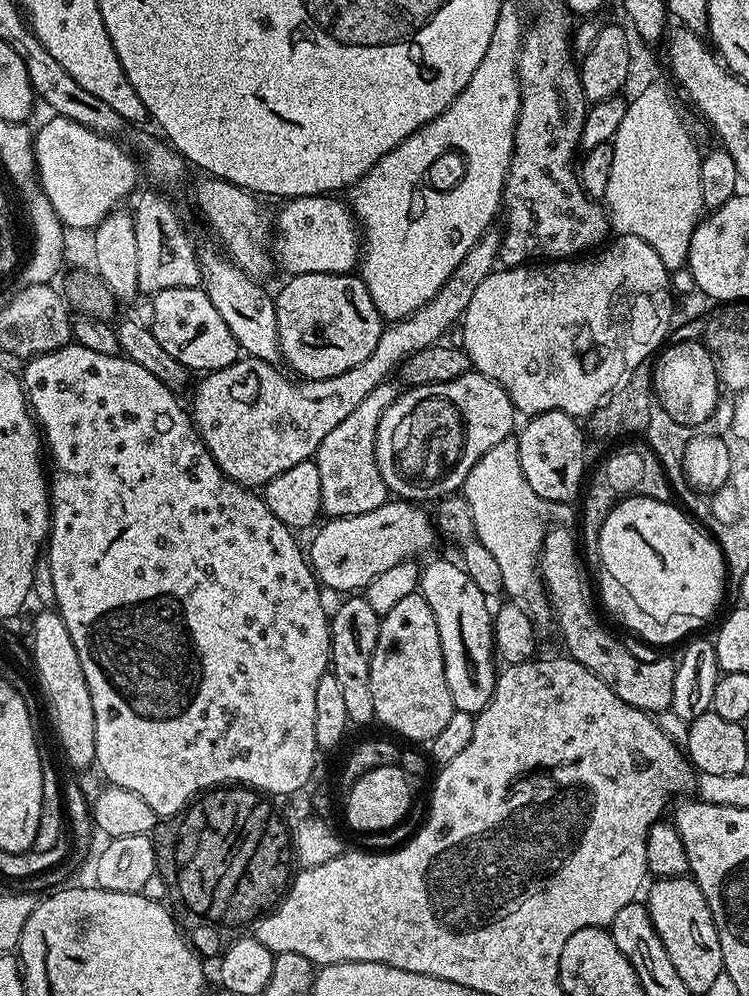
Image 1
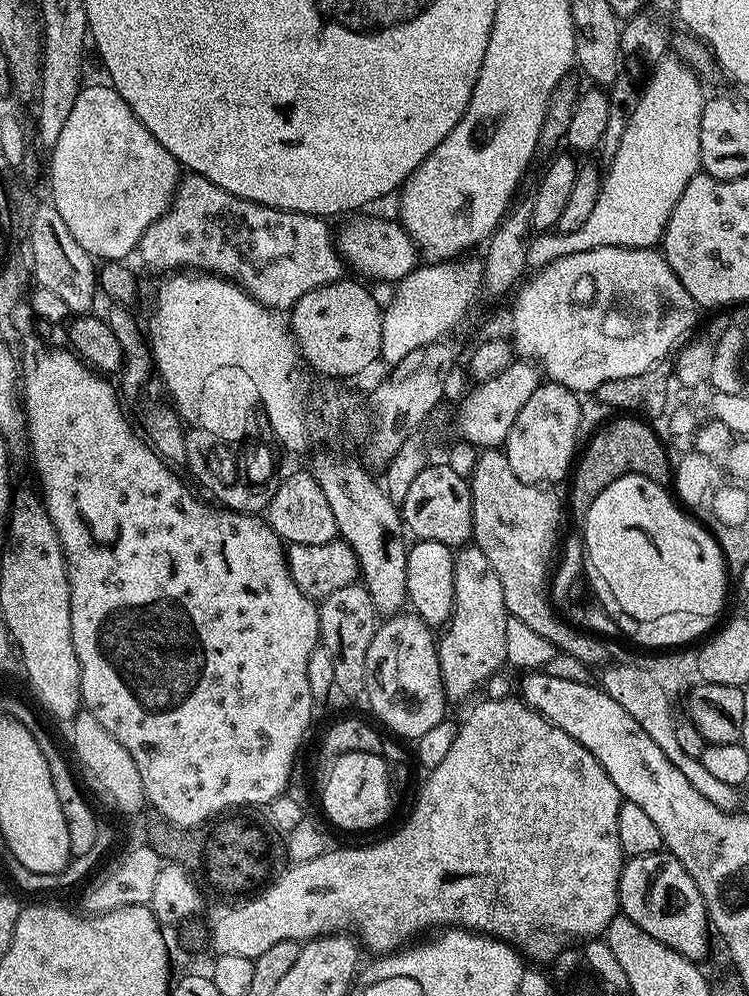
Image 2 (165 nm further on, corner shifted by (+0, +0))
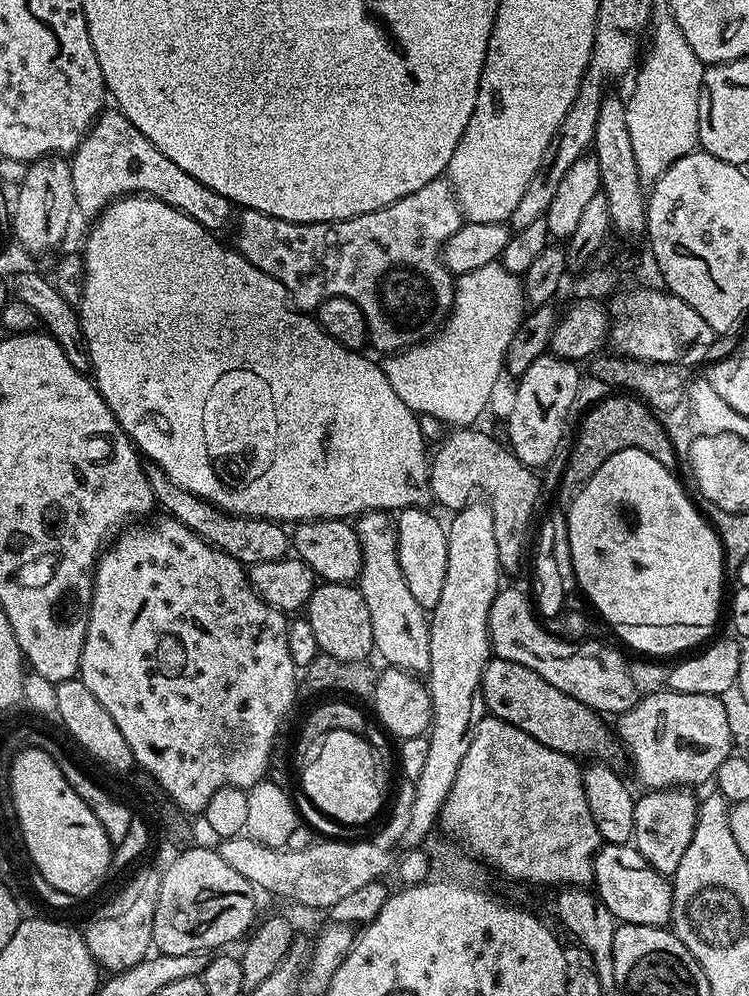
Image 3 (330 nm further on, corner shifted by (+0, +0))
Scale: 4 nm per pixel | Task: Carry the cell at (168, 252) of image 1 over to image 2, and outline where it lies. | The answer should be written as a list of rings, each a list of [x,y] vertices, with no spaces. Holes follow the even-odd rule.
[[[188,174],[176,186],[172,205],[144,232],[138,245],[138,256],[144,259],[148,268],[159,274],[172,274],[177,270],[199,270],[205,274],[223,276],[245,288],[263,308],[277,313],[287,313],[310,290],[321,288],[341,279],[346,265],[336,250],[333,229],[328,229],[329,221],[319,216],[301,212],[284,212],[238,198],[210,182],[204,176]]]

